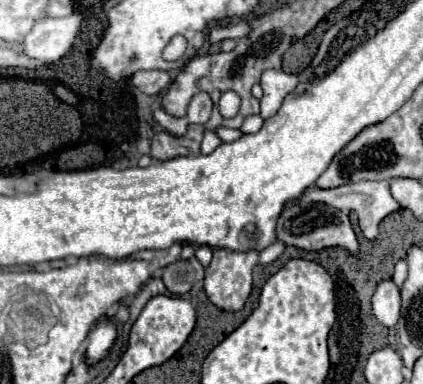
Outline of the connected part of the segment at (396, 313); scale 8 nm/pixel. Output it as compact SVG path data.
M386 279L378 285L374 297L372 297L374 317L386 325L394 327L400 317L400 289L394 285L392 279Z

